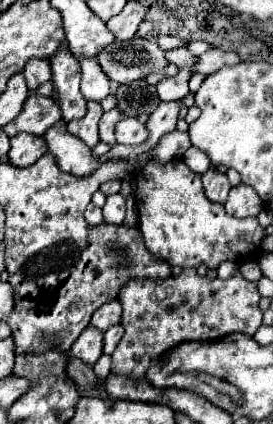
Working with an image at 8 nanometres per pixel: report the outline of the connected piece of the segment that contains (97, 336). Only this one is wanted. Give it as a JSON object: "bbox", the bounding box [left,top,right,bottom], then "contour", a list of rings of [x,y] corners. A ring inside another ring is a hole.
{"bbox":[71,325,103,365],"contour":[[[89,325],[73,343],[71,353],[87,365],[95,365],[103,353],[103,331]]]}

